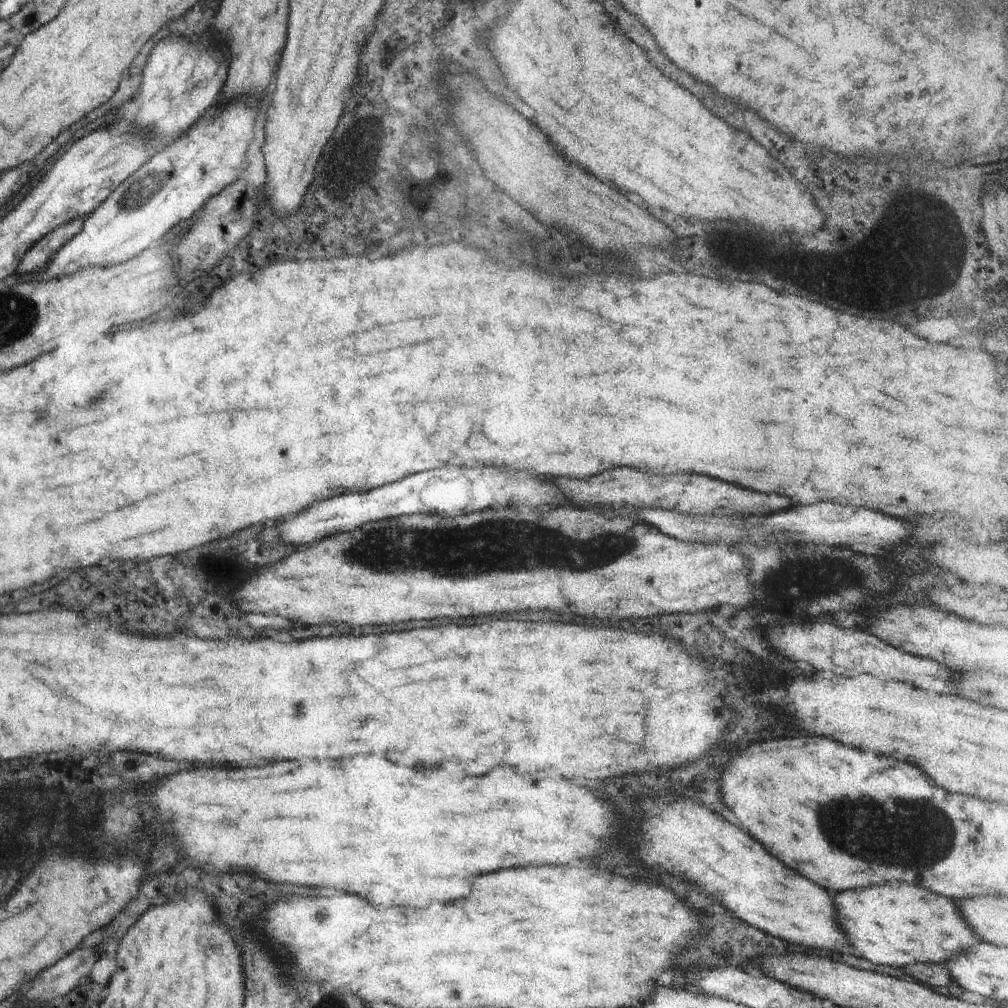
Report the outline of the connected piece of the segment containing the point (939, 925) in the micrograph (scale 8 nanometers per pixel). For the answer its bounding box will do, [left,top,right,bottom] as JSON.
[831,882,984,968]

